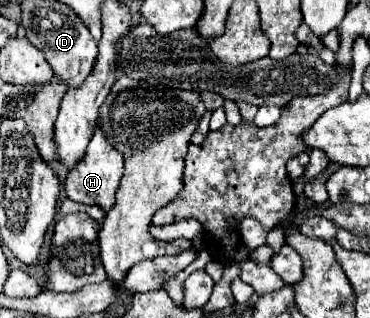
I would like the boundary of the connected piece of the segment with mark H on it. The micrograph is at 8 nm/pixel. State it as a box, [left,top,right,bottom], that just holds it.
[65,128,123,212]

